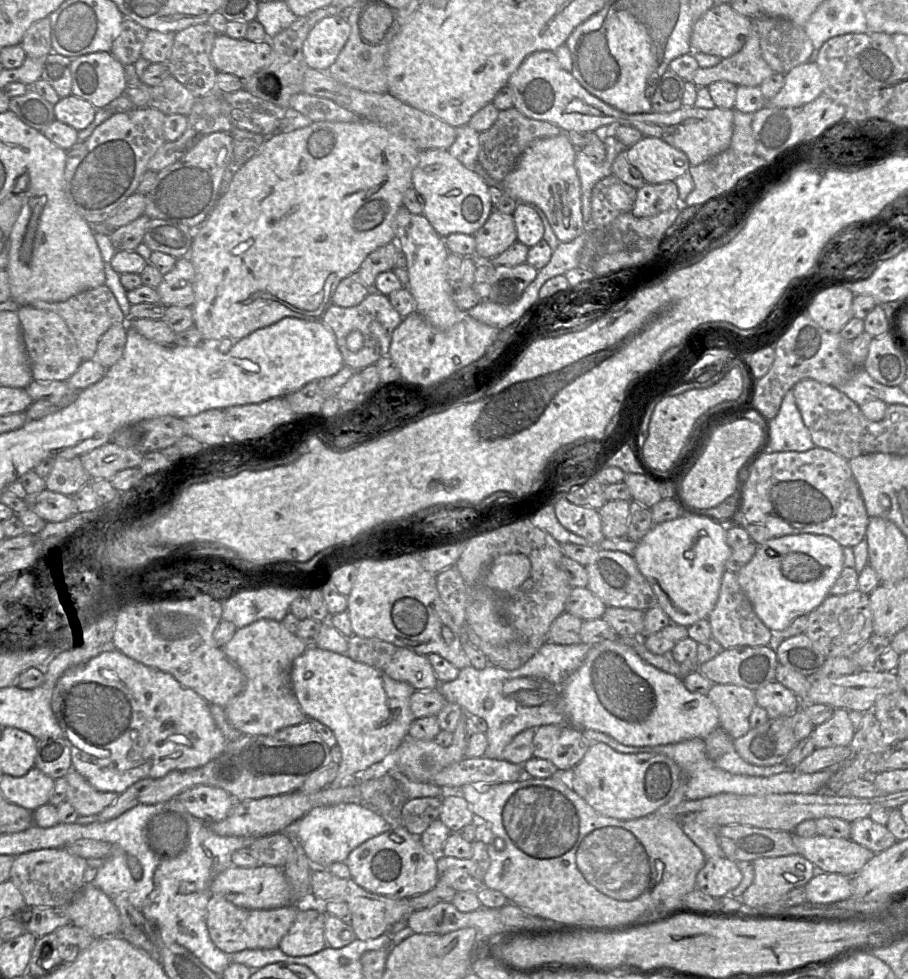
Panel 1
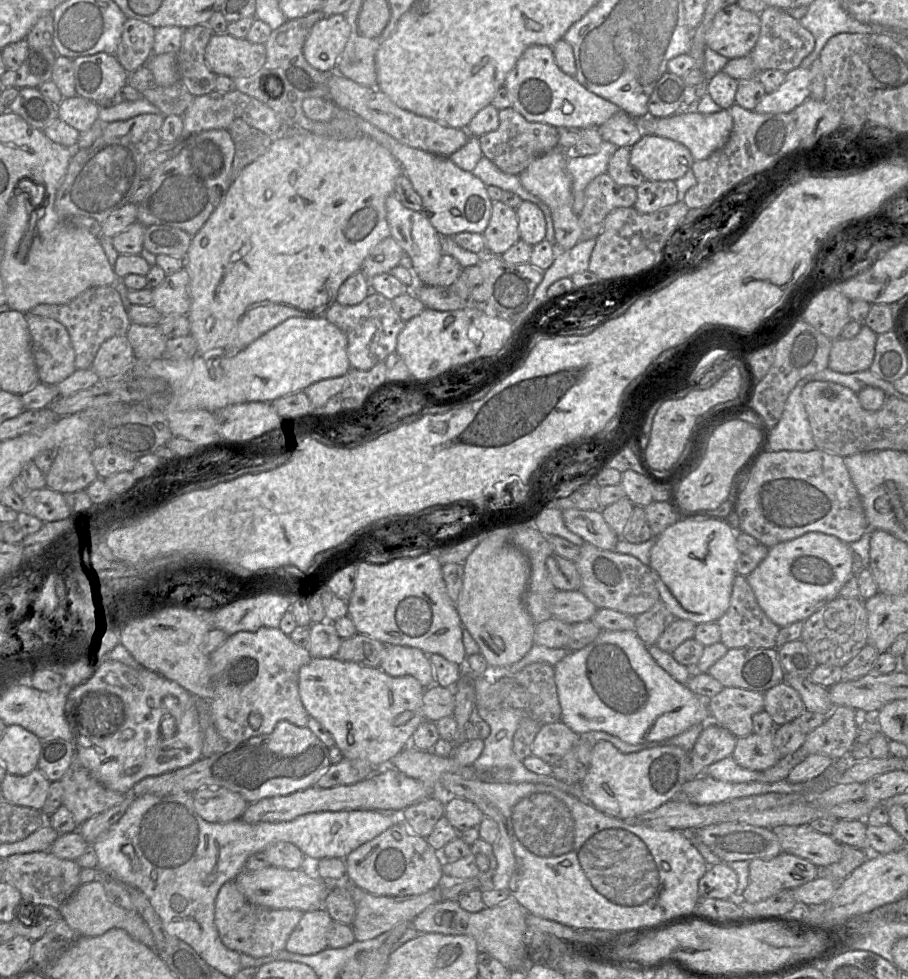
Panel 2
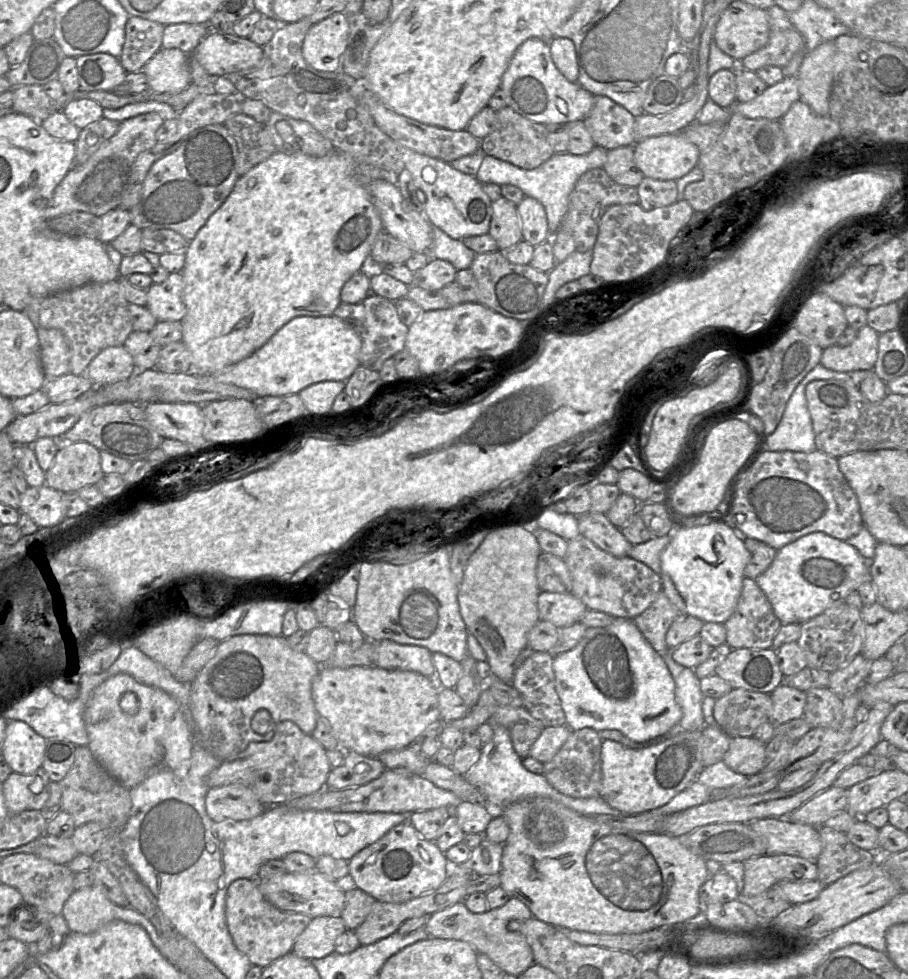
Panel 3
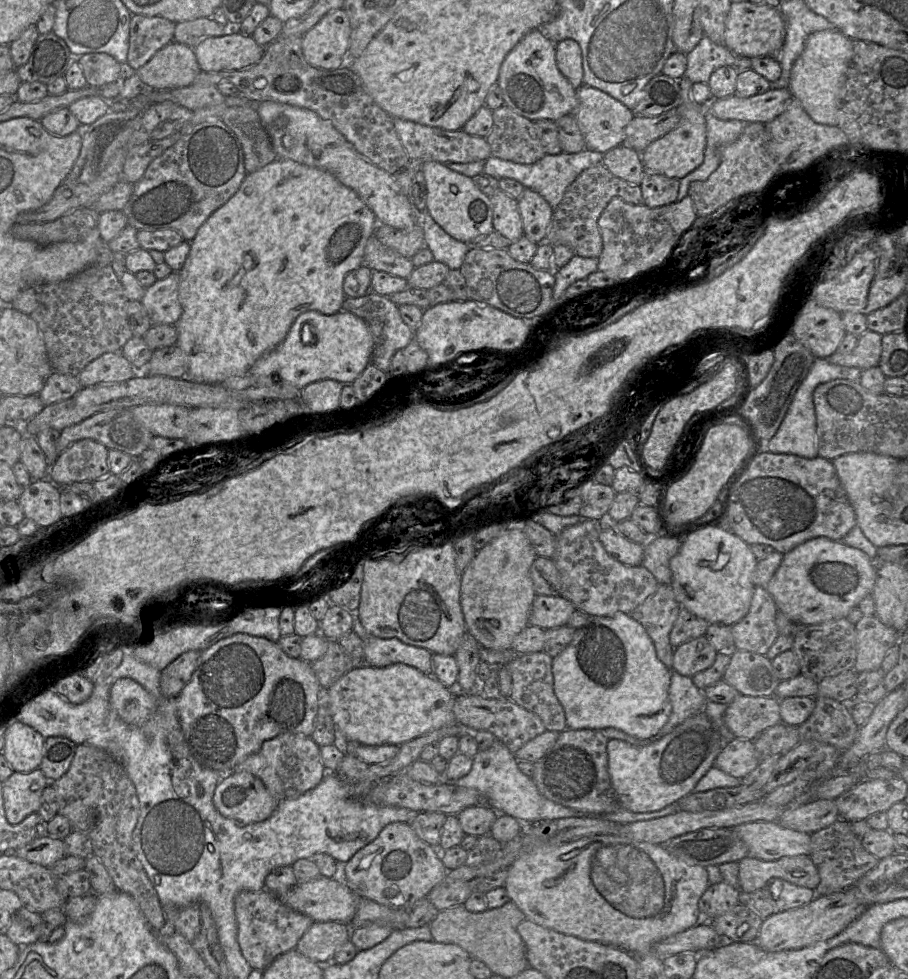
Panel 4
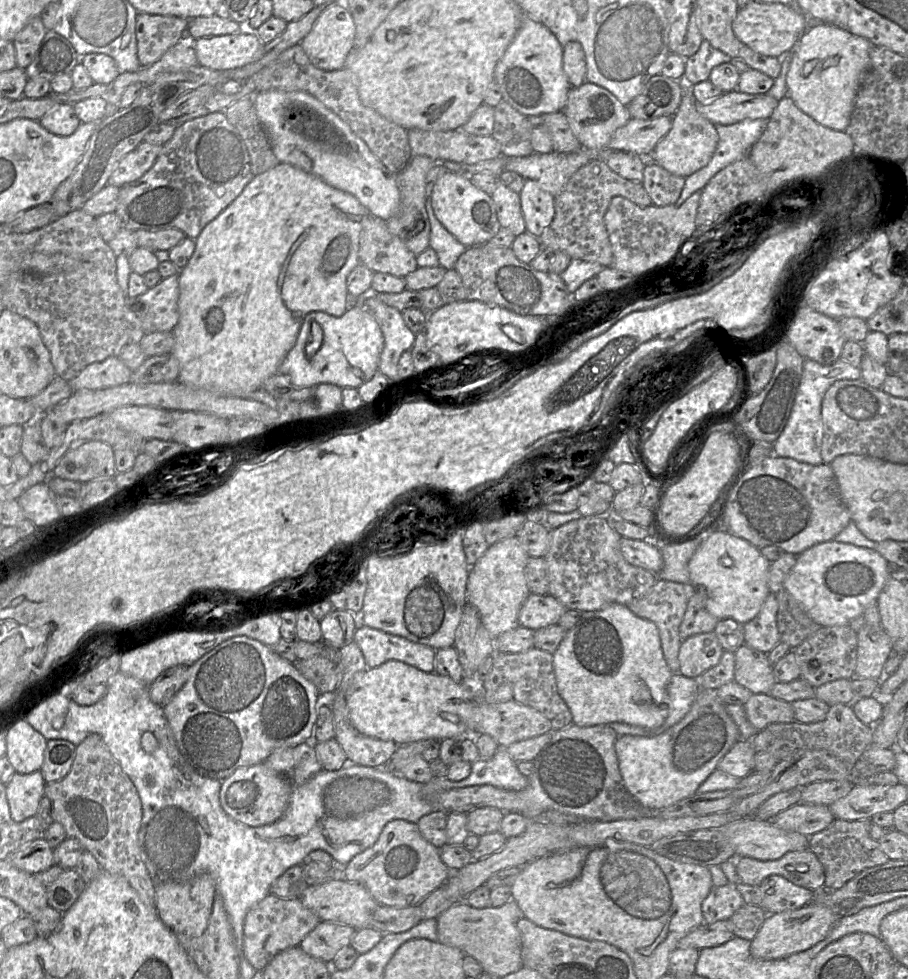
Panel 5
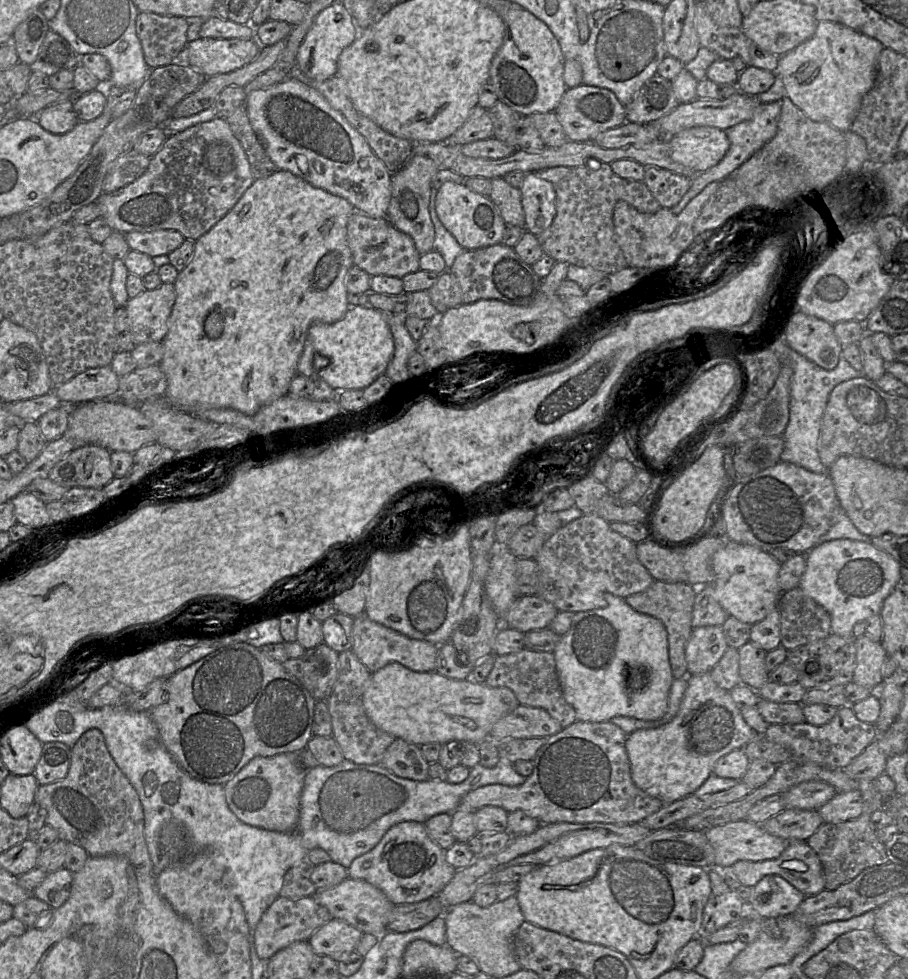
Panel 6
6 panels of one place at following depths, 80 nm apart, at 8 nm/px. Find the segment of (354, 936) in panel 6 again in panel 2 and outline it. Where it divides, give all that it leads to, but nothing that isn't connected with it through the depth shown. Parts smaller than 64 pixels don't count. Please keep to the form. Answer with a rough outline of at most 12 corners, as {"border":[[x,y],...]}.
{"border":[[324,908],[304,912],[285,949],[300,955],[328,947],[333,923]]}

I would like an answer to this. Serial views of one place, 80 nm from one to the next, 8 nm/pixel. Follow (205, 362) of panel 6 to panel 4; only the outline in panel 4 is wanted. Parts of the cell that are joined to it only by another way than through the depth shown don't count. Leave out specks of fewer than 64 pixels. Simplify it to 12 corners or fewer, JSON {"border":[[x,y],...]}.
{"border":[[323,169],[247,174],[179,271],[184,378],[330,315],[377,225]]}

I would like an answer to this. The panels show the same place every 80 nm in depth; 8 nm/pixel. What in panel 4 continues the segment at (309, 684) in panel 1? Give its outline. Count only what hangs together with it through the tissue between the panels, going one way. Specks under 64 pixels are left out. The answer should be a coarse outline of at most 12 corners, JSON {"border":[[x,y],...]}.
{"border":[[403,663],[326,690],[347,741],[402,745],[455,723],[453,692]]}

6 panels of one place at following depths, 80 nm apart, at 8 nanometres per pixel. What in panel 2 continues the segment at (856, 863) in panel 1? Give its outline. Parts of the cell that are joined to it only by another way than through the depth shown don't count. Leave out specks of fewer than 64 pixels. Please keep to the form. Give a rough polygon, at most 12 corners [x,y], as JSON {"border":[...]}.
{"border":[[810,825],[771,829],[784,853],[817,867],[837,862],[842,844]]}

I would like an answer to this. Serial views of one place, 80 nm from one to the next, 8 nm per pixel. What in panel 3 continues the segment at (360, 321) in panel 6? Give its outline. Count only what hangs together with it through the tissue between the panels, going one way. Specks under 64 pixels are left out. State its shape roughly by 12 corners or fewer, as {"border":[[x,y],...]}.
{"border":[[334,315],[297,316],[214,375],[256,398],[347,381],[361,339]]}

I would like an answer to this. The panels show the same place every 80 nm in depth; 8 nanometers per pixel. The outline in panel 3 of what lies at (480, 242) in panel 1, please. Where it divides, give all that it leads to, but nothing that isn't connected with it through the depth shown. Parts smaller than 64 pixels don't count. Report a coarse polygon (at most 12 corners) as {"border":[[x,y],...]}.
{"border":[[492,201],[488,234],[499,251],[522,240],[517,205]]}

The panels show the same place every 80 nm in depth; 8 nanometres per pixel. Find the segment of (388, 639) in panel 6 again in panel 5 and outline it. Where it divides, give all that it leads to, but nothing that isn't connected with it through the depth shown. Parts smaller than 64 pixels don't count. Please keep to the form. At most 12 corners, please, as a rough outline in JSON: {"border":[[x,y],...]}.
{"border":[[368,626],[355,630],[368,668],[398,660],[435,672],[434,648]]}

